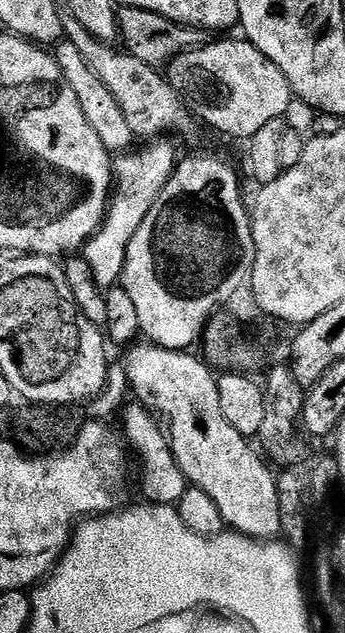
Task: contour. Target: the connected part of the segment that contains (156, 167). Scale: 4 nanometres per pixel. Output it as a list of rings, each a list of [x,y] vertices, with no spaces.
[[[155,139],[141,149],[134,148],[112,160],[112,192],[107,212],[99,228],[88,238],[81,256],[90,267],[94,283],[102,289],[116,286],[123,276],[127,247],[149,213],[157,195],[164,189],[177,164],[174,147],[167,139]]]

